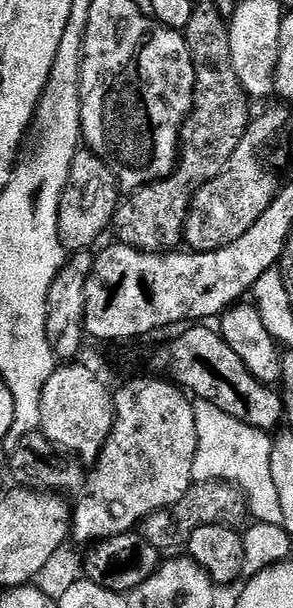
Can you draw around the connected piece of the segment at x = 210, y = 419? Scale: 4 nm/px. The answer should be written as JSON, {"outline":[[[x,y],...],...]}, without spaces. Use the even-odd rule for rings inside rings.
{"outline":[[[195,401],[196,460],[194,461],[194,482],[231,482],[242,489],[248,498],[254,494],[273,495],[276,480],[272,480],[272,438],[267,431],[242,424],[240,420],[216,406],[213,402]]]}

